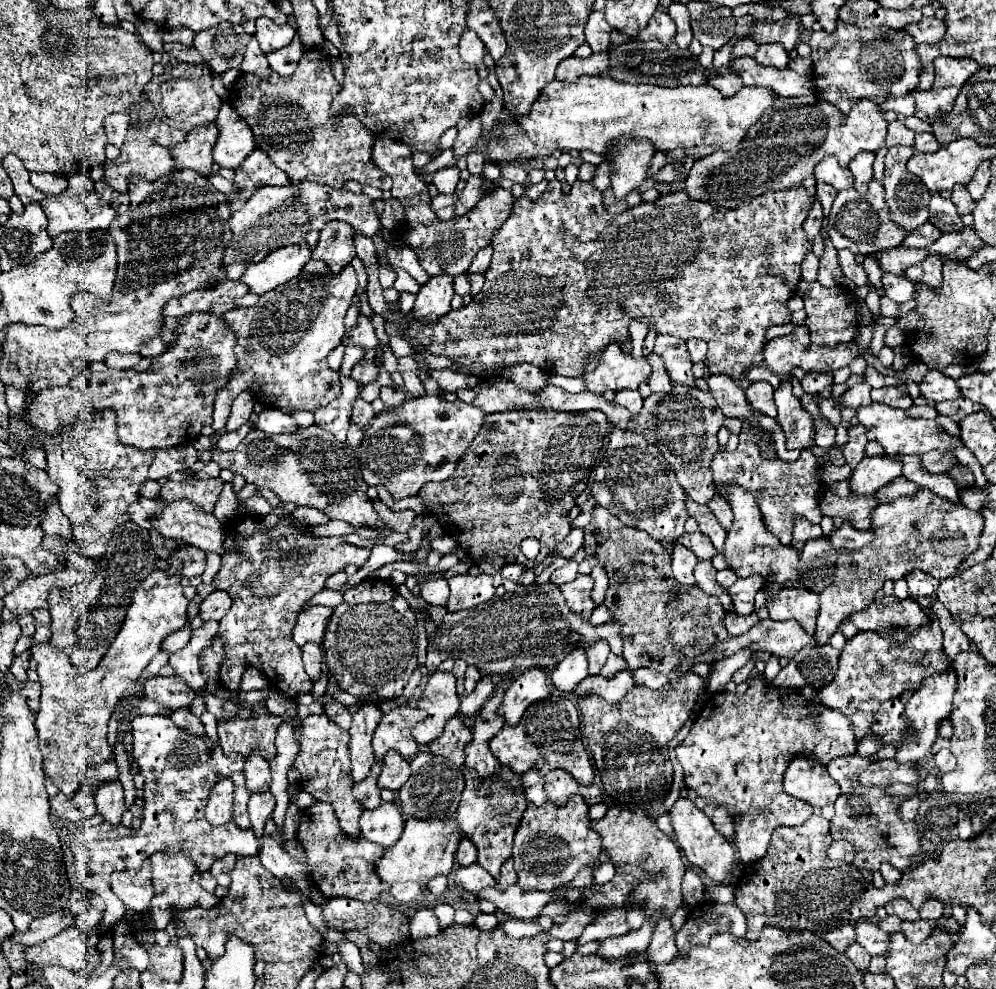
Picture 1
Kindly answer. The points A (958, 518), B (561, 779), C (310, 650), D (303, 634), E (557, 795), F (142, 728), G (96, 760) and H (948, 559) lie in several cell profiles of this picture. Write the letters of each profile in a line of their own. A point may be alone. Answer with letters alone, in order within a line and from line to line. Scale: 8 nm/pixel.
A H
B E
C
D
F
G

